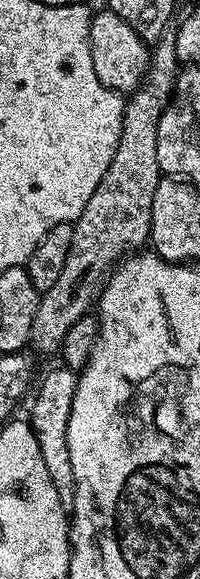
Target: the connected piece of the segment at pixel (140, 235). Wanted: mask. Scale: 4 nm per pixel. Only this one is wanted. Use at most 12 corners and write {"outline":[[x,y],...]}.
{"outline":[[150,49],[109,170],[73,222],[30,347],[60,351],[107,277],[151,239],[157,126],[181,65]]}

